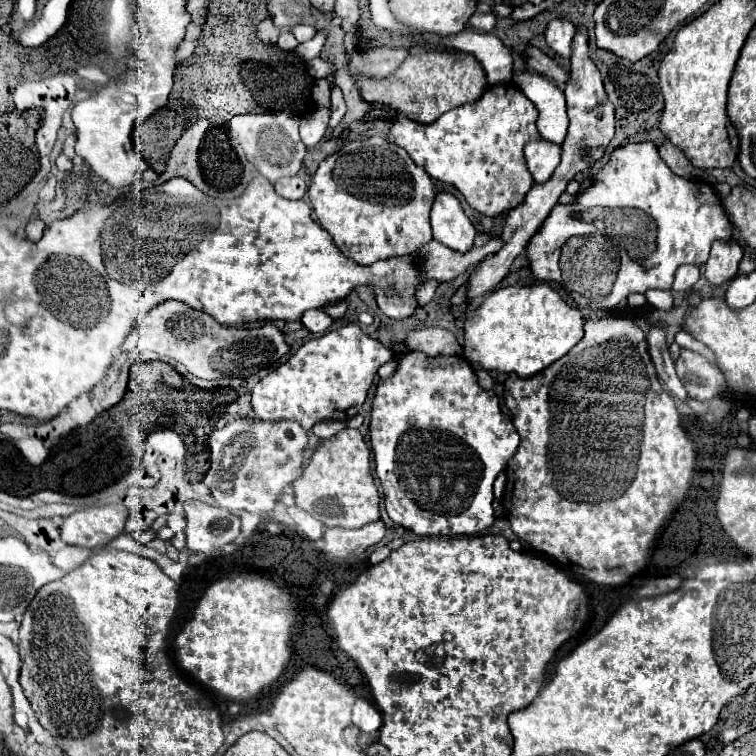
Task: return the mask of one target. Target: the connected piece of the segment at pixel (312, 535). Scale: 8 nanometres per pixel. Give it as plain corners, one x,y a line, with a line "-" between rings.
291,506
287,510
289,510
289,516
295,520
299,532
305,534
309,540
319,540
325,534
325,526
317,518
313,518
311,514
307,514
305,510
301,510
297,506

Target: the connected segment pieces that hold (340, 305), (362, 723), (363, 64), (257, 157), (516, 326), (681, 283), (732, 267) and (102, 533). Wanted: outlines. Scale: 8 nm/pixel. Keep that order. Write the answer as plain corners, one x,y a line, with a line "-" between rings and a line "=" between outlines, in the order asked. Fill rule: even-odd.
342,300
341,302
337,302
335,304
329,304
323,307
323,310
331,316
334,320
340,319
344,316
348,309
348,302
346,300
=
359,698
353,706
353,724
361,732
377,732
381,728
381,712
369,704
365,698
=
375,48
369,52
355,52
349,58
349,70
353,74
365,74
365,76
387,76
399,68
399,64
405,60
405,50
393,50
393,48
=
285,112
279,114
243,114
229,120
229,134
239,140
247,160
265,176
271,184
281,176
295,176
303,164
307,152
299,138
299,118
=
539,282
533,286
507,286
489,294
485,302
465,320
463,352
473,364
481,364
485,370
503,374
515,372
521,378
529,378
565,356
583,338
583,324
585,320
581,312
575,306
567,304
547,282
=
683,264
675,272
673,290
689,290
699,280
699,268
693,264
=
739,240
731,242
713,242
709,260
705,264
705,276
711,284
719,286
737,276
739,262
743,258
743,246
=
119,504
109,506
93,506
73,512
61,526
61,538
67,544
79,546
79,540
85,538
117,538
125,530
127,508
-
99,532
99,534
97,534

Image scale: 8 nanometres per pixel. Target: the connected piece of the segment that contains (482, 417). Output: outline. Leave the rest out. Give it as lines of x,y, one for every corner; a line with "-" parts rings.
409,350
403,354
397,354
397,370
393,376
389,376
387,380
379,380
375,396
373,396
373,404
371,404
371,424
369,424
369,432
371,432
371,448
373,448
373,462
375,462
375,474
381,482
383,488
383,498
385,498
385,508
389,518
411,530
417,536
471,536
471,534
481,534
483,530
487,530
493,524
493,482
497,478
497,474
501,470
505,470
509,458
513,458
513,454
517,452
519,446
519,434
511,422
511,418
501,412
499,406
499,398
493,394
493,390
485,390
479,386
479,380
473,372
473,368
469,366
469,362
463,356
427,356
425,352
419,350

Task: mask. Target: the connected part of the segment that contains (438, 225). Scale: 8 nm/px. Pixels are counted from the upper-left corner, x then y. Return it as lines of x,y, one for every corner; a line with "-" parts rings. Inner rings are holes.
439,192
431,210
433,238
455,252
469,252
475,228
465,216
459,200
449,192

